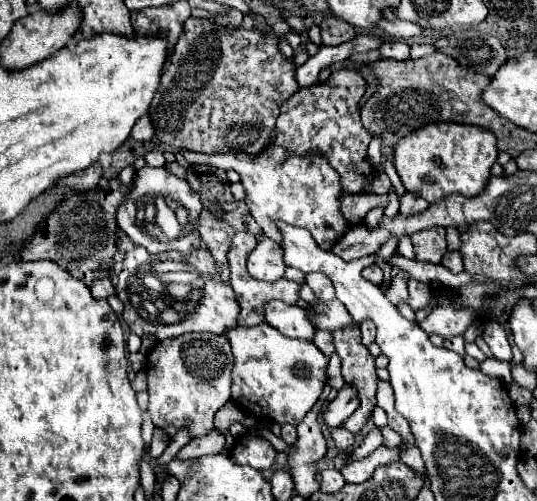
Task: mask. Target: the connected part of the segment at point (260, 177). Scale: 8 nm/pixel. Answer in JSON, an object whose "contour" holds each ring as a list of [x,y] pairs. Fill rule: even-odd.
{"contour":[[[267,145],[259,155],[227,153],[227,155],[208,155],[185,151],[189,163],[213,165],[219,169],[235,169],[241,175],[241,183],[247,191],[245,203],[261,225],[263,233],[271,237],[277,245],[283,245],[283,233],[277,223],[287,223],[307,229],[319,247],[333,247],[351,229],[351,223],[341,213],[341,177],[327,163],[325,155],[311,151],[309,155],[287,155],[281,145]]]}

